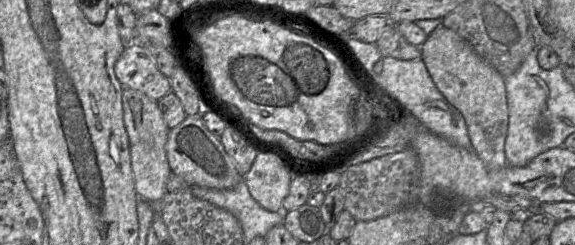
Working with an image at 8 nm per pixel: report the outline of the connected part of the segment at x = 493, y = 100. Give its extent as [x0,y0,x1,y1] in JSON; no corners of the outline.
[421,25,509,170]

